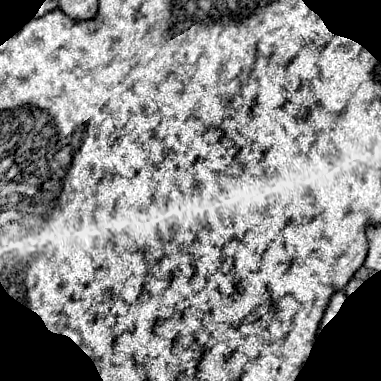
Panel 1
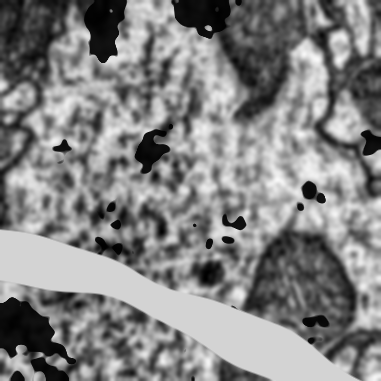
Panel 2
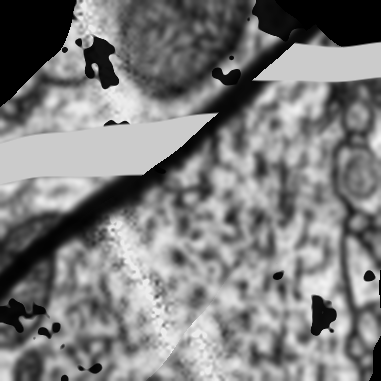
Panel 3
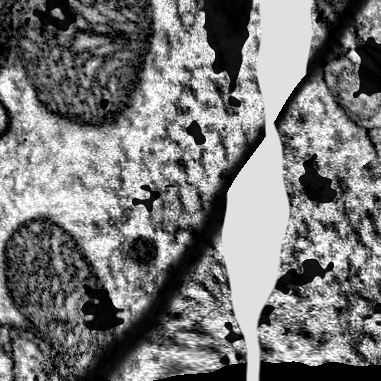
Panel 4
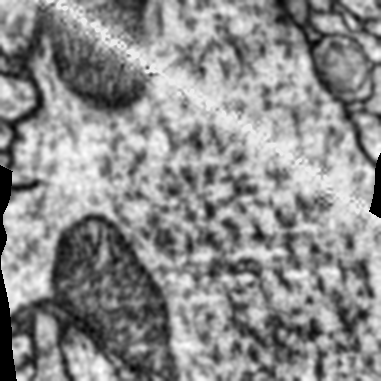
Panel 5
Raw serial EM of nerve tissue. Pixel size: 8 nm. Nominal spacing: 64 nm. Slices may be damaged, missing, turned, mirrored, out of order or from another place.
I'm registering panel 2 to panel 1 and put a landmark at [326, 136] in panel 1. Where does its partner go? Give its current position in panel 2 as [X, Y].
[97, 85]

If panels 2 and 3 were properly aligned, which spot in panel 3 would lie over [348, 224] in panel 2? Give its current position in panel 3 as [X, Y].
[24, 191]

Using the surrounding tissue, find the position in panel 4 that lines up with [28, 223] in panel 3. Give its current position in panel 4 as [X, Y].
[9, 246]

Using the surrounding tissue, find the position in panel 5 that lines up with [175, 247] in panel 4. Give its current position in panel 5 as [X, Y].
[183, 211]

